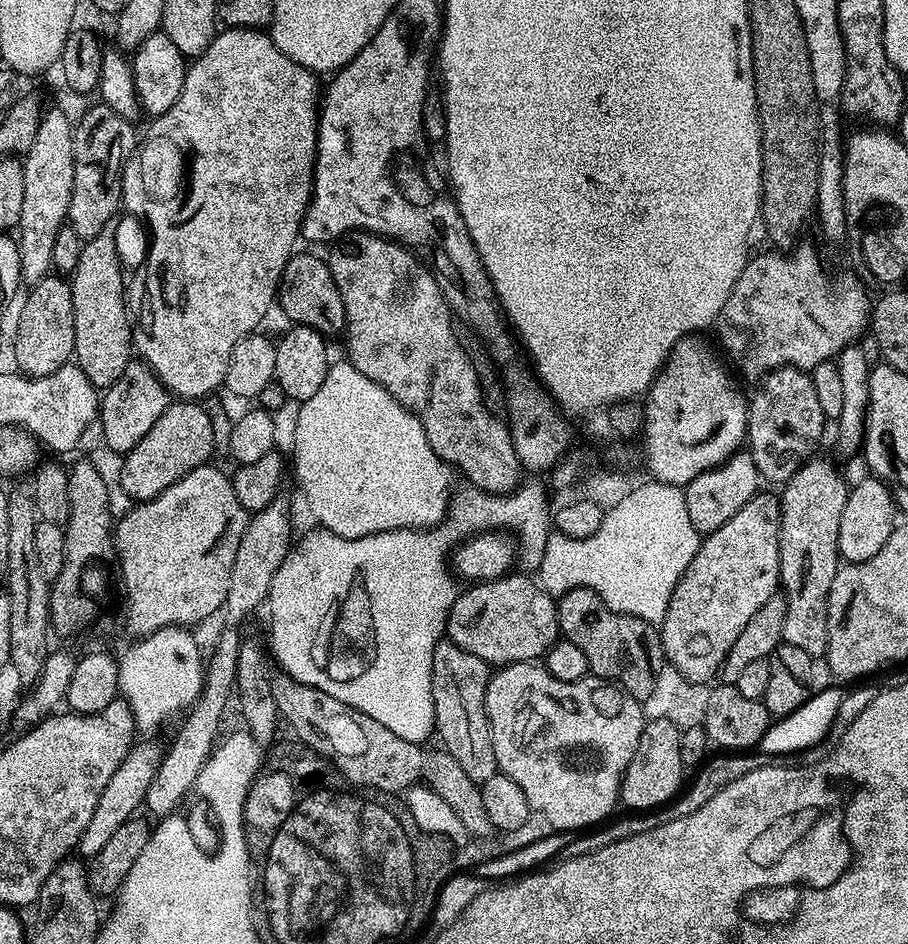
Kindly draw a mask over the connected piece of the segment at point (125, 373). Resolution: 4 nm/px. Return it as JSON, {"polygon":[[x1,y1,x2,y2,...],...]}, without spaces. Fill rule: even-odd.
{"polygon":[[129,362,122,370,122,378,118,378,118,382,114,382,107,388,100,402,98,428,104,431,102,444,114,452,128,453,134,446,138,446,138,442,142,438,146,438,150,426,154,426,154,422,158,422,158,418,162,418,162,414,167,410,169,403,170,393,164,387,163,382,156,377,154,370,143,362]]}

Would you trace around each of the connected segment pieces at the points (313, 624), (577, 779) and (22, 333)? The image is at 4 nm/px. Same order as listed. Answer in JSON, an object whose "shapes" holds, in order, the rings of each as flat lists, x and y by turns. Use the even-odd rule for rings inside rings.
{"shapes":[[[532,478,532,481,521,483,520,487,515,488,513,492,508,493,506,496,491,496,488,492,484,492,481,488,473,488,471,486,464,486,464,489,457,491,455,493,454,499,449,503,448,514,440,521,439,524,434,528,429,528,427,530,421,530,419,528,399,528,398,530,390,530,389,532,379,532,378,534,370,534,369,536,363,536,362,538,342,538,338,534,334,534,329,528,322,528,319,526,312,526,312,529,305,534,300,540,300,548,298,546,293,547,289,552,288,556,281,564,281,568,274,574,272,585,269,588,268,597,266,601,266,608,270,611,276,612,272,616,272,654,270,650,270,656,276,659,276,664,283,675,288,676,292,680,298,681,298,683,305,684,308,687,316,687,318,690,325,691,326,694,333,695,334,698,338,698,339,701,348,703,350,706,357,708,362,714,369,715,370,718,374,718,375,721,380,722,386,729,390,730,391,733,396,734,400,738,404,739,406,742,410,742,416,745,423,745,425,743,424,739,428,735,433,735,434,729,436,728,436,711,434,710,434,698,432,697,432,659,434,658,434,646,441,640,445,635,448,626,448,615,450,614,450,606,454,606,458,595,458,587,456,588,456,582,458,582,457,577,453,575,450,571,450,553,456,548,461,541,467,540,468,537,474,537,477,533,486,532,489,530,511,530,520,532,520,538,518,537,519,543,523,544,526,548,536,548,535,550,542,550,546,546,547,538,550,533,550,529,553,527,553,513,549,510,548,512,548,492,549,489,539,484,539,479]],[[529,662,497,667,489,675,484,705,492,724,497,769,522,788,531,811,546,814,556,830,588,830,613,815,612,807,617,807,620,799,620,779,634,758,634,750,638,750,638,738,642,738,646,723,641,701,591,674,578,682,562,682,551,676,547,667]],[[49,274,31,285,31,292,26,298,26,306,22,312,21,322,18,325,16,340,17,366,25,377,45,376,54,374,66,363,73,359,76,343,74,342,74,306,72,305,72,286,63,275]]]}

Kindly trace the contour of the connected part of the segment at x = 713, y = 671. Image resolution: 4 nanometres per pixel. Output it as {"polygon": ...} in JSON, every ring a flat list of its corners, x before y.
{"polygon":[[757,491,730,522,701,539,700,549,676,584,664,623,659,625,667,663,696,684,708,682,721,671,727,652,745,629,746,622,764,602,777,595,780,497,772,492]]}

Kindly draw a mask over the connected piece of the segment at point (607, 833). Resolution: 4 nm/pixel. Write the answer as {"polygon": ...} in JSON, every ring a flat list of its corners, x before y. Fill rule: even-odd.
{"polygon":[[856,688,852,693,849,694,848,692,847,694,844,694,841,698,841,705,838,707,837,716,834,718,827,736,825,736,823,740,818,741,817,744,802,749,800,752,772,755,761,750,732,750,727,754,716,754,720,756,714,757,715,755,713,755,711,758,705,759,702,767,695,775,693,775,697,776,693,778,692,785,690,785,690,780,687,787,685,787,671,802,655,810,645,811,643,814,628,814,628,817,626,817,625,820,613,819,611,822,605,823,603,826,589,831,587,834,577,835,580,836,577,840,572,840,565,846,564,853,562,853,563,859,569,860,570,858,578,858,582,854,597,852,602,846,610,846,614,842,618,842,627,836,642,834,646,830,650,830,654,826,662,826,674,818,682,818,686,814,694,814,694,810,700,809,701,806,706,806,706,802,710,802,710,798,714,798,714,794,718,794,718,790,730,786,730,782,738,782,738,778,750,774,750,770,758,770,759,768,765,768,766,766,809,768,818,762,822,762,836,749,836,747,838,747,842,734,852,725,854,718,858,718,858,714,862,714,862,710,866,710,866,706,870,706,873,695,873,689,870,690,868,688]]}

